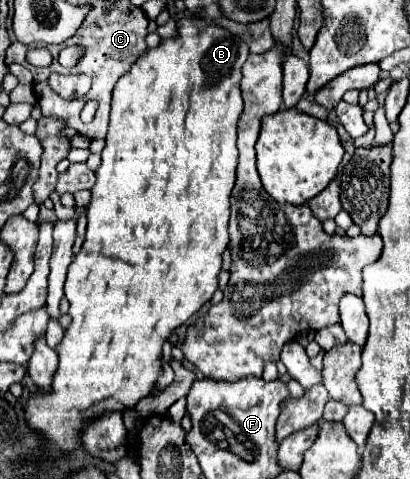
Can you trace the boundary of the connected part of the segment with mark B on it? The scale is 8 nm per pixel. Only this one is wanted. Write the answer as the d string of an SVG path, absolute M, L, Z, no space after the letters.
M180 18L176 26L178 36L176 38L162 38L160 46L148 48L138 62L132 64L130 72L122 76L112 92L112 112L110 112L110 126L106 136L106 148L102 152L102 164L96 172L96 184L92 188L92 200L88 204L88 230L86 240L82 244L82 250L74 256L74 262L68 268L68 278L64 284L64 294L70 302L70 318L72 324L64 332L62 342L58 344L58 356L60 364L54 374L52 382L52 394L50 392L38 392L34 398L26 404L26 420L28 424L42 432L50 440L50 452L54 456L62 456L66 452L72 452L80 446L80 432L82 422L92 416L100 416L108 410L122 412L124 408L134 408L134 404L150 394L152 386L156 384L156 378L160 374L160 354L162 344L170 336L174 328L184 324L192 314L200 310L204 302L212 298L212 294L218 288L218 272L222 266L222 252L228 246L228 216L230 216L230 192L234 188L236 180L236 168L238 168L238 148L236 148L236 130L238 120L242 114L242 98L240 98L240 68L244 66L250 48L246 48L246 42L242 42L232 32L224 30L216 22L208 22L204 18Z

